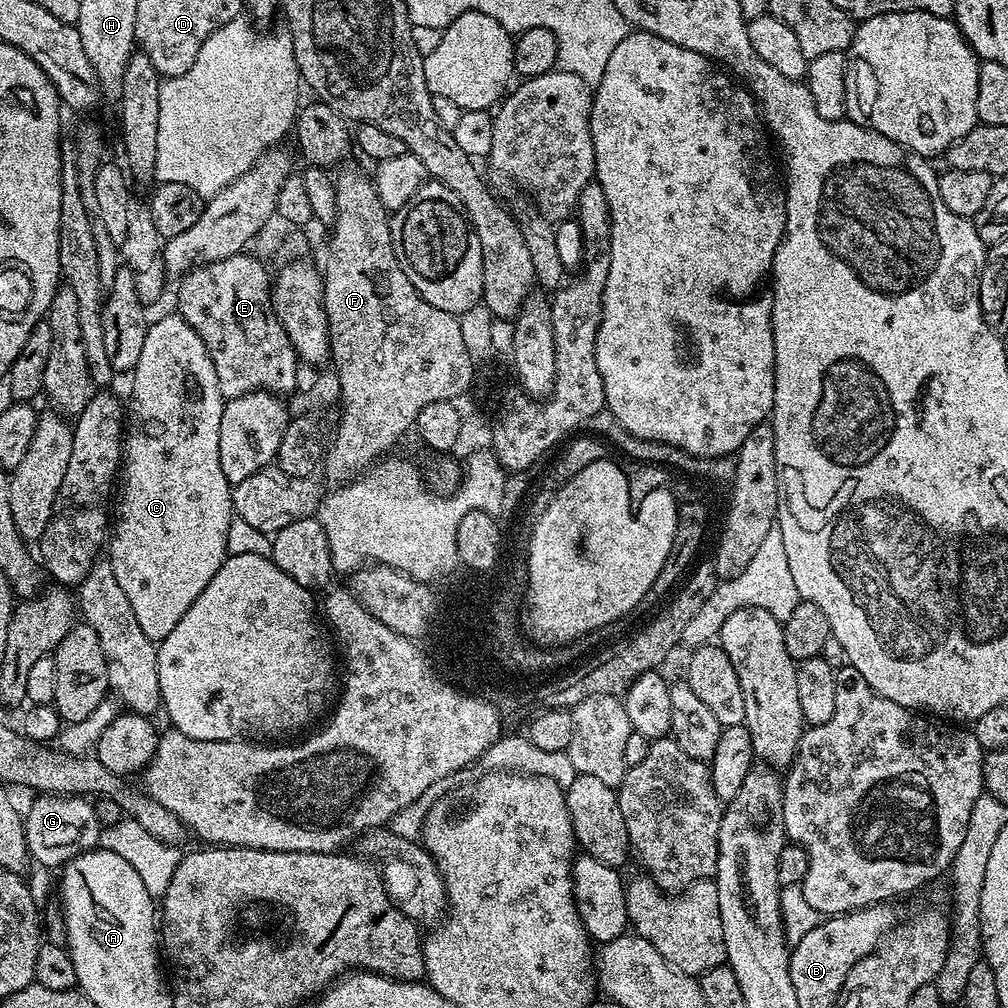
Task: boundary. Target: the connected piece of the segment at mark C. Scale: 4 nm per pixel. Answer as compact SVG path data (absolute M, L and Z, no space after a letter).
M178 314L164 316L161 320L153 319L148 325L146 342L142 346L142 355L138 357L135 368L130 373L132 379L132 412L126 416L126 435L122 440L122 484L124 489L119 489L120 513L114 516L114 531L110 536L110 543L106 548L107 559L112 562L114 578L118 578L118 586L126 593L126 598L130 602L130 607L134 610L134 618L138 618L138 626L142 626L142 634L150 638L153 642L159 642L182 622L182 614L194 606L198 594L210 586L210 578L218 574L218 570L223 566L228 556L226 546L226 534L230 530L230 522L234 519L232 507L233 485L229 484L226 474L222 474L222 462L218 458L218 426L222 426L222 410L225 406L225 399L220 393L218 386L218 374L202 338L187 324Z

